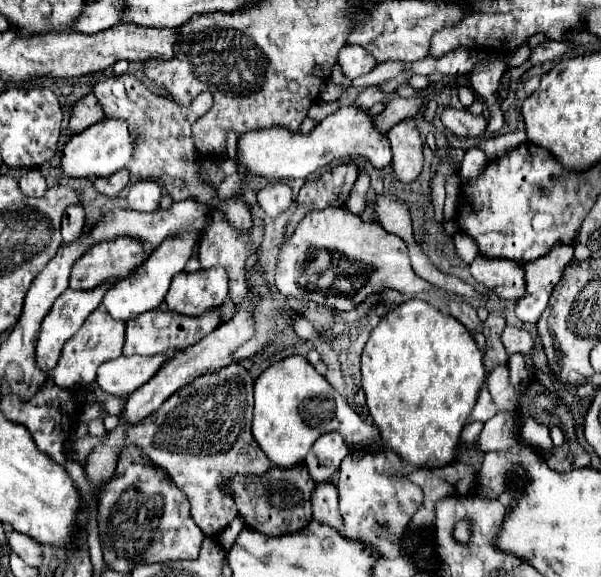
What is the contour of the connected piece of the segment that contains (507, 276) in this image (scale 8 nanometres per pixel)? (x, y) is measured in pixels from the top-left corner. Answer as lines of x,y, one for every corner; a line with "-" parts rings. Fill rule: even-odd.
479,254
471,262
471,274
479,284
485,284
499,298
517,302
525,296
523,266
513,264
513,260
485,260
485,256

